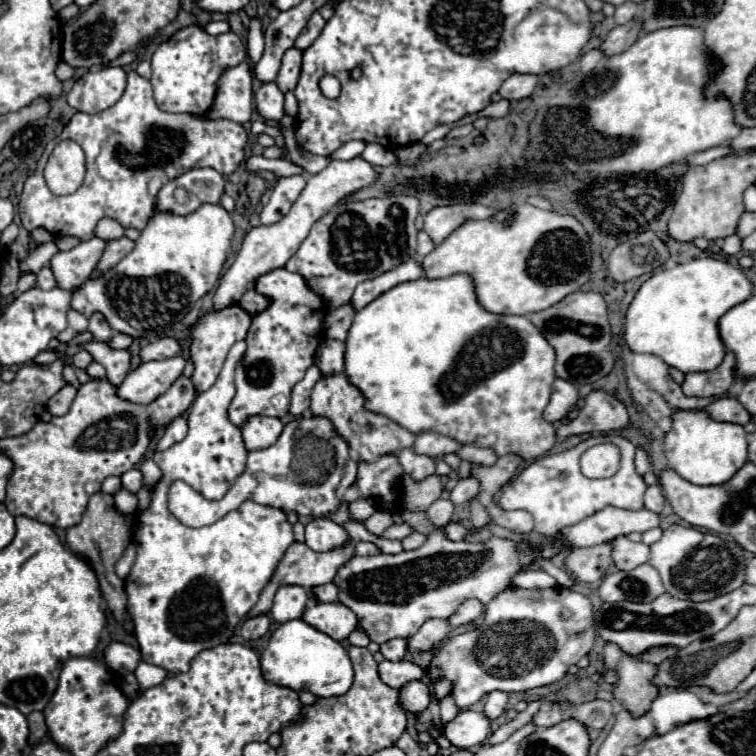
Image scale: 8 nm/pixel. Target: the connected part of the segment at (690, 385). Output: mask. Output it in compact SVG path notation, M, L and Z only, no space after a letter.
M727 352L723 362L715 370L685 374L685 380L681 384L683 394L687 394L687 396L721 396L721 394L725 394L731 388L731 384L737 380L733 376L733 366L735 366L735 356L731 352Z

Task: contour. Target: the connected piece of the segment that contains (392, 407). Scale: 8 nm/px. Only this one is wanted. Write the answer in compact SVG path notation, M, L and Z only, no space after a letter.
M455 274L449 278L441 278L441 280L419 278L419 280L397 284L391 290L383 292L373 302L369 302L359 312L355 312L353 324L351 324L351 328L347 332L347 340L345 340L345 374L347 374L349 382L361 390L361 394L365 398L365 408L369 412L383 414L413 434L439 432L439 434L445 434L445 436L459 440L461 444L491 446L491 448L495 448L495 452L499 456L515 452L521 458L525 458L527 462L543 456L555 444L555 428L551 422L543 420L543 410L549 402L551 384L555 380L555 352L553 352L553 348L541 336L541 332L537 332L537 328L533 328L533 324L525 316L503 316L503 314L491 314L491 312L483 310L475 298L473 280L467 274Z

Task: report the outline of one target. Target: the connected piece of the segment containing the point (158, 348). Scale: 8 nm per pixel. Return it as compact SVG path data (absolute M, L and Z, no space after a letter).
M161 338L155 344L147 344L141 350L141 360L149 362L149 360L163 360L163 358L171 358L171 356L181 356L183 348L185 346L179 338Z

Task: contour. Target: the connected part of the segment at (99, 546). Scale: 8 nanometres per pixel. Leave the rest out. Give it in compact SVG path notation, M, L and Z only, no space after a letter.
M97 492L91 496L89 500L89 506L85 510L85 516L81 520L81 524L73 526L67 530L67 544L69 548L85 558L91 568L95 570L97 574L97 580L99 580L99 590L101 590L101 596L105 598L109 610L113 612L113 616L117 618L117 622L121 622L125 626L127 632L131 632L129 628L129 616L125 612L125 588L123 588L123 580L119 578L117 580L117 574L113 570L115 562L119 560L121 552L127 548L127 544L131 542L131 534L129 534L129 528L127 528L127 520L129 516L123 516L115 510L115 504L113 504L113 496L111 494L103 494L103 492Z

